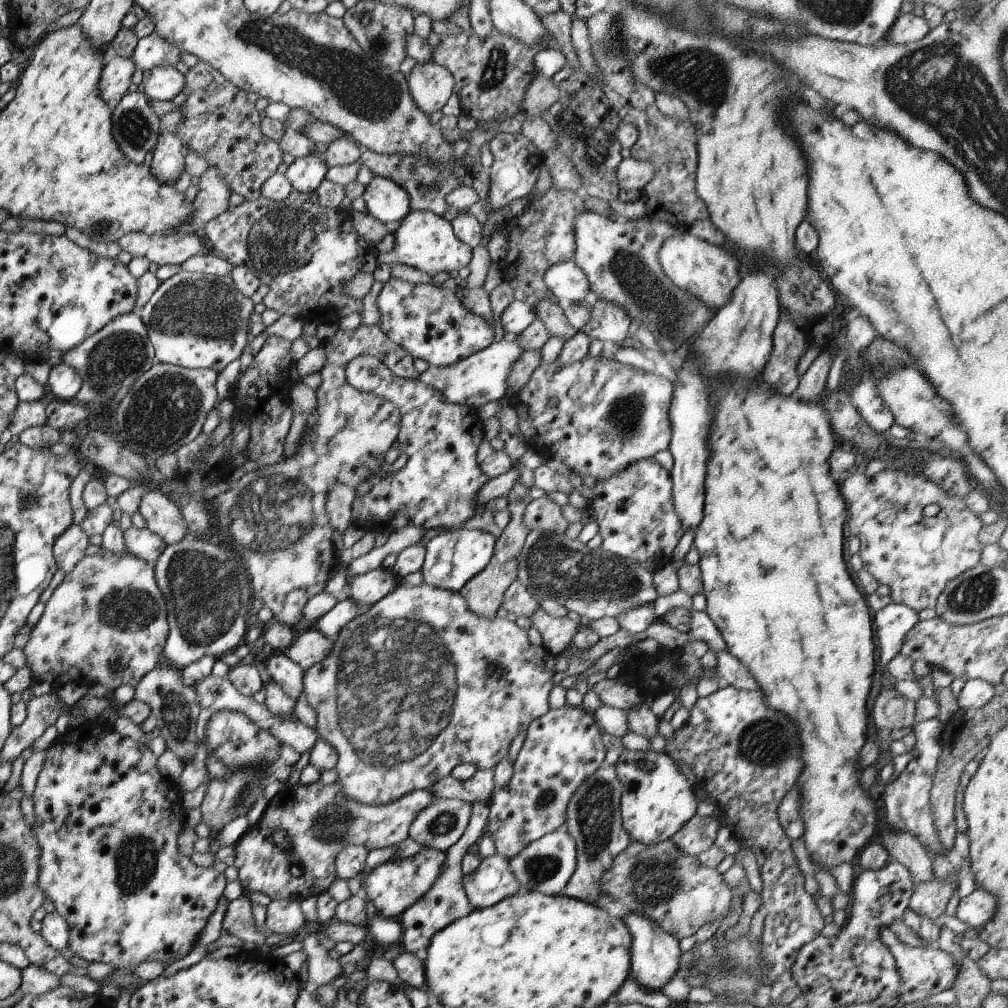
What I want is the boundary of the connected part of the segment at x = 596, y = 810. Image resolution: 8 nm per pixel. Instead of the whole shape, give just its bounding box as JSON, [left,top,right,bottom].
[561,764,630,904]

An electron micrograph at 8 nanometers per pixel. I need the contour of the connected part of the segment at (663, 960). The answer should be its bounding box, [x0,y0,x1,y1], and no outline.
[623,913,682,990]

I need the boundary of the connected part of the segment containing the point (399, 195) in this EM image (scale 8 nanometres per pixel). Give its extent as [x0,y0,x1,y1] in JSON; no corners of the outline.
[362,177,410,225]

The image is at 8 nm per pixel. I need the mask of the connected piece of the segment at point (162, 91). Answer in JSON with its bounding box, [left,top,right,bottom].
[141,66,184,100]

